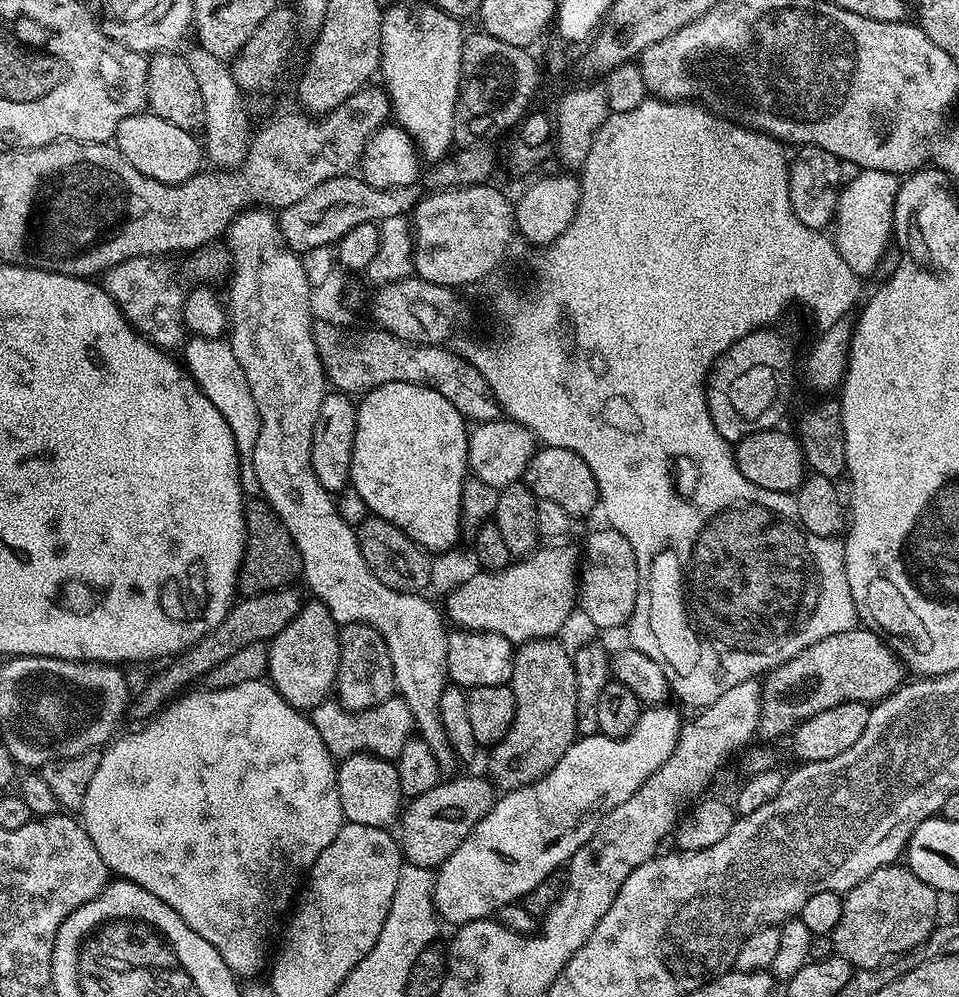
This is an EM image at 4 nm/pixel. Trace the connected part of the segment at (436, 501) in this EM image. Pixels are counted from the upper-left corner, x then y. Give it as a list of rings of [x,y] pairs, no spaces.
[[[386,382],[374,390],[363,393],[361,400],[364,401],[359,401],[356,410],[356,433],[354,434],[352,475],[350,477],[351,487],[362,498],[362,502],[366,502],[371,515],[380,516],[386,522],[398,526],[398,530],[405,532],[413,542],[419,544],[421,548],[429,553],[439,554],[448,549],[455,549],[458,544],[456,539],[460,536],[460,530],[462,531],[460,503],[462,502],[463,484],[469,475],[468,438],[470,428],[464,416],[458,414],[458,410],[454,410],[454,406],[450,406],[450,402],[446,402],[446,398],[442,398],[442,394],[438,394],[438,390],[430,390],[426,386],[414,386],[410,382]]]

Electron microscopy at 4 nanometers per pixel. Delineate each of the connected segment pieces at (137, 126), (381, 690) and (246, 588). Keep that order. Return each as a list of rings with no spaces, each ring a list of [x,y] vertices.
[[[142,111],[120,123],[114,144],[120,149],[126,162],[134,166],[134,170],[163,184],[181,184],[201,171],[202,144],[194,137],[192,132],[182,130],[182,126],[174,126],[174,122],[166,122],[147,111]]]
[[[366,624],[343,625],[340,628],[340,665],[334,685],[341,706],[350,712],[365,712],[393,699],[396,691],[394,666],[382,634]]]
[[[263,499],[247,505],[244,509],[244,558],[240,561],[238,588],[241,593],[255,594],[291,585],[301,579],[300,554],[287,532],[286,526]]]

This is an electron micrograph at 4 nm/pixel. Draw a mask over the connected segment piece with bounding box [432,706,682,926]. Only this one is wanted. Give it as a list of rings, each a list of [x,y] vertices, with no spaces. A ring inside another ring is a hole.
[[[648,706],[641,711],[638,722],[634,726],[634,730],[630,730],[630,734],[625,736],[580,736],[569,746],[566,754],[562,754],[562,758],[554,766],[554,770],[550,770],[538,782],[527,784],[525,788],[514,788],[505,791],[503,795],[497,799],[485,816],[474,826],[474,830],[462,842],[462,846],[458,846],[458,850],[454,850],[454,854],[450,854],[450,858],[446,858],[446,862],[441,864],[435,873],[434,879],[436,885],[432,891],[432,901],[436,904],[436,910],[439,919],[445,925],[459,926],[469,924],[471,920],[482,920],[491,917],[493,914],[499,913],[502,906],[514,904],[523,901],[525,896],[530,894],[530,890],[534,890],[534,886],[538,886],[538,882],[545,880],[547,876],[553,875],[557,870],[563,869],[571,860],[572,855],[580,849],[584,843],[600,829],[600,823],[605,820],[612,811],[618,806],[622,806],[622,802],[626,802],[626,798],[630,798],[638,791],[645,782],[650,778],[650,774],[654,774],[666,762],[666,758],[670,758],[670,754],[674,754],[676,743],[680,737],[680,729],[682,727],[682,719],[672,708],[664,708],[668,706]]]

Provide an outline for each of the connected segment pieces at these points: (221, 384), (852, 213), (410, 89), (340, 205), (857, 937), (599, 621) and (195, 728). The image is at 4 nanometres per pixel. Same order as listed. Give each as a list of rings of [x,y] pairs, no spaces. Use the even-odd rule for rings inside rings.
[[[192,336],[183,345],[183,363],[187,371],[191,372],[194,382],[214,402],[218,414],[226,418],[230,426],[230,434],[234,434],[236,449],[240,455],[240,487],[245,493],[256,494],[260,492],[258,478],[254,472],[254,442],[258,438],[260,429],[260,409],[257,408],[254,398],[250,394],[250,386],[246,382],[246,374],[232,357],[232,345],[227,339],[217,338],[205,340],[203,336]],[[188,363],[188,364],[187,364]]]
[[[865,168],[855,173],[852,181],[840,189],[840,200],[836,203],[834,217],[834,243],[840,251],[840,257],[850,266],[850,270],[861,278],[867,278],[880,264],[884,251],[888,248],[888,239],[894,236],[894,202],[901,181],[897,173],[870,170]]]
[[[428,2],[428,4],[396,4],[393,8],[385,7],[380,18],[380,66],[378,72],[381,77],[384,75],[382,84],[387,91],[388,99],[392,102],[392,116],[395,123],[412,137],[417,153],[428,162],[444,159],[454,148],[454,141],[452,139],[454,134],[454,110],[456,109],[456,99],[460,93],[462,61],[464,59],[464,46],[466,43],[466,36],[460,33],[460,24],[461,21],[457,17],[452,16],[448,12],[443,12],[441,8],[437,8],[435,3],[432,2]]]
[[[356,174],[330,178],[330,182],[322,182],[318,190],[310,190],[302,202],[294,202],[294,206],[279,213],[280,234],[285,245],[297,254],[306,253],[314,247],[332,246],[342,238],[342,234],[346,234],[346,230],[354,230],[354,226],[362,226],[362,222],[374,224],[386,218],[408,216],[420,201],[422,192],[418,189],[416,184],[375,188]]]
[[[899,863],[885,864],[874,870],[858,886],[843,897],[842,918],[830,933],[832,951],[846,958],[853,969],[878,968],[885,961],[918,947],[938,924],[936,899],[938,893],[922,878]]]
[[[603,526],[588,536],[588,565],[583,565],[578,576],[578,608],[596,628],[620,628],[632,616],[636,608],[636,599],[642,596],[642,568],[636,563],[636,555],[630,542],[618,530]]]
[[[259,679],[242,682],[242,686],[199,691],[189,691],[173,699],[159,715],[141,727],[144,728],[141,732],[124,736],[121,740],[113,739],[103,749],[98,770],[94,770],[94,778],[90,778],[90,790],[86,790],[82,823],[90,842],[94,842],[94,850],[98,850],[109,873],[142,886],[147,892],[166,902],[166,906],[173,908],[182,922],[186,922],[186,926],[194,930],[194,934],[202,934],[202,938],[206,938],[206,942],[210,942],[210,946],[214,946],[214,950],[222,954],[226,966],[237,977],[252,978],[260,974],[258,972],[263,968],[265,971],[264,947],[267,946],[280,915],[289,911],[288,903],[291,900],[293,903],[306,873],[316,865],[318,854],[322,854],[322,850],[326,850],[326,846],[334,842],[338,830],[346,822],[338,794],[337,765],[311,719],[301,709],[287,704],[271,683]]]

